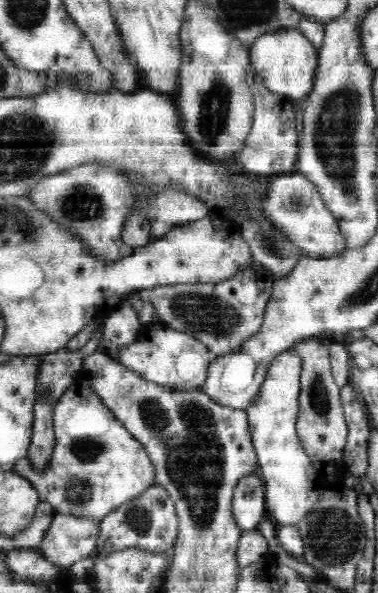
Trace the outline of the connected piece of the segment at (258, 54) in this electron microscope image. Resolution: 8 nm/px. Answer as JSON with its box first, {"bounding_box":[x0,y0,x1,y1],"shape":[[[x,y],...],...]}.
{"bounding_box":[247,28,318,99],"shape":[[[291,28],[258,36],[255,43],[247,48],[250,66],[262,77],[263,84],[271,92],[287,95],[293,99],[305,99],[314,87],[318,66],[318,50],[301,32]]]}

